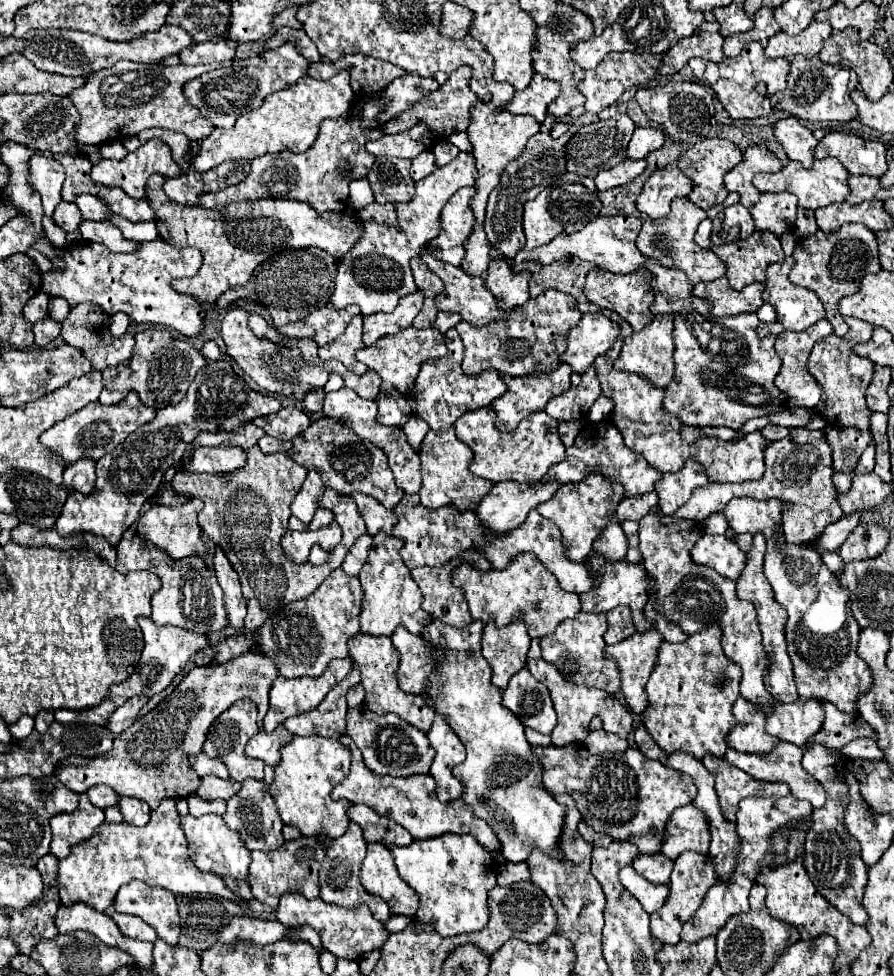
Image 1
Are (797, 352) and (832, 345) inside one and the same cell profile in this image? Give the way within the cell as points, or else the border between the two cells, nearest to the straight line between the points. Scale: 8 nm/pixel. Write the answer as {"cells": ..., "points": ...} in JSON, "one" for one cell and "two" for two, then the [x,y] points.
{"cells":"two","points":[[814,411],[820,404],[822,388],[807,370],[807,360],[813,346],[819,340],[834,333]]}

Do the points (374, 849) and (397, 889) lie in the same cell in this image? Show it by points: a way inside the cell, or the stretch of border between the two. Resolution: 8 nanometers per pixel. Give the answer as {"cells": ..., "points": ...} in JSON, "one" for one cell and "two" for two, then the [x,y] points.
{"cells":"one","points":[[385,868]]}

